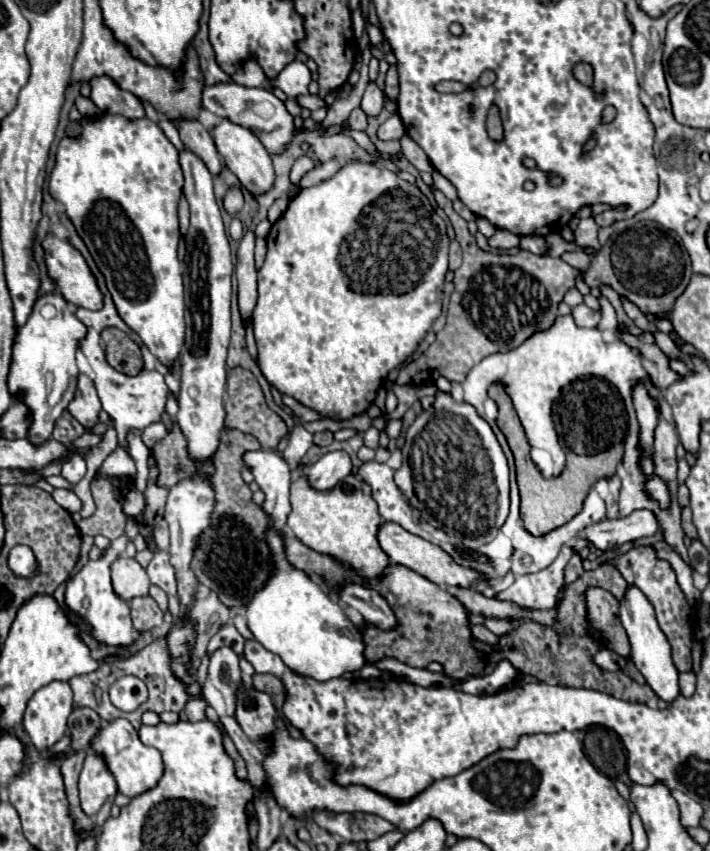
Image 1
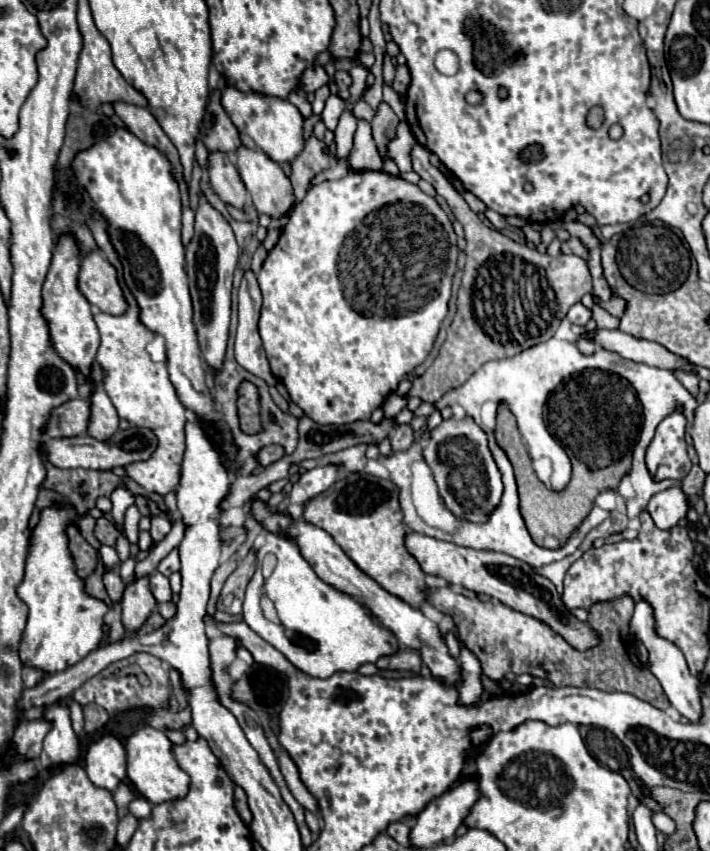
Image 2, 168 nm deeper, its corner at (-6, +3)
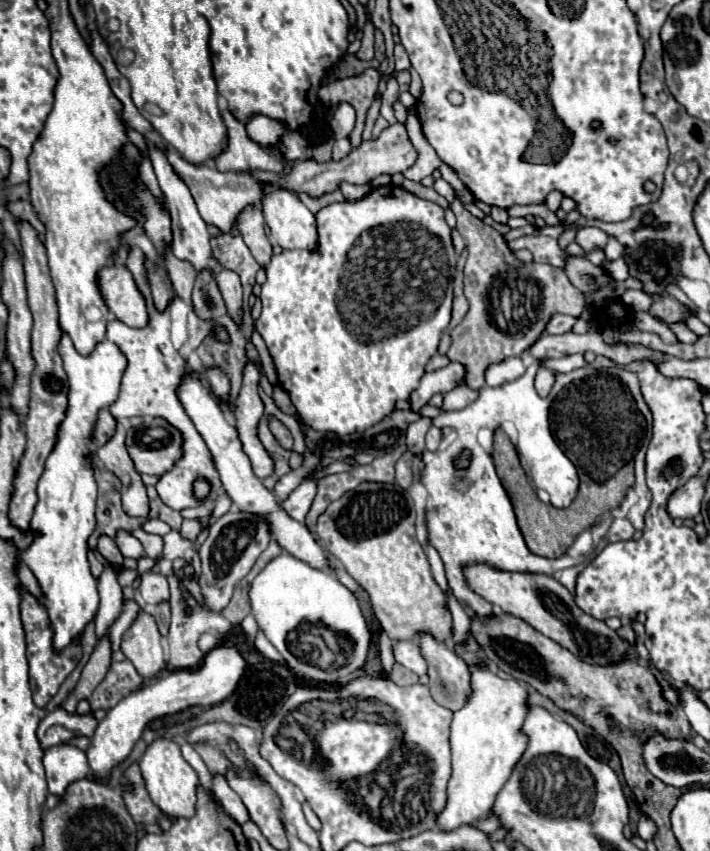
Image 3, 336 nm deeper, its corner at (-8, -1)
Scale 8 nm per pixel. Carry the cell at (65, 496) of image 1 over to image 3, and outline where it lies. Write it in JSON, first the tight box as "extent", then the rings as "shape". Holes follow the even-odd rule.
{"extent":[132,529,163,560],"shape":[[[137,529],[132,531],[134,537],[138,537],[142,543],[144,543],[144,549],[146,549],[146,555],[157,560],[162,555],[163,550],[163,538],[156,537],[156,535],[150,535],[143,529]]]}

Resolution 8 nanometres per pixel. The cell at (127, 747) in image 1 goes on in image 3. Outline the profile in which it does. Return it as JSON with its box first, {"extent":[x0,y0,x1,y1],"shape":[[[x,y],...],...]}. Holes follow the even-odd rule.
{"extent":[140,739,200,819],"shape":[[[156,739],[140,759],[140,769],[152,801],[172,819],[192,817],[196,813],[196,789],[200,785],[196,771],[184,761],[180,747],[170,739]]]}

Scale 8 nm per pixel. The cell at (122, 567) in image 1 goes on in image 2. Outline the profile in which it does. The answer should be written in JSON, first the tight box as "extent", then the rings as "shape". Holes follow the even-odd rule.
{"extent":[122,577,156,631],"shape":[[[132,577],[130,583],[126,583],[124,595],[122,595],[122,623],[126,631],[136,631],[148,615],[154,611],[156,599],[150,593],[150,577]]]}

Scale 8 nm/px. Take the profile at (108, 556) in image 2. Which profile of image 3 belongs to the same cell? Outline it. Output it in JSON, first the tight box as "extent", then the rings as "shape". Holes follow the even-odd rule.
{"extent":[96,567,122,639],"shape":[[[106,567],[98,577],[98,595],[100,607],[96,613],[96,639],[104,639],[108,635],[110,625],[118,619],[122,611],[122,587],[118,585],[114,569]]]}

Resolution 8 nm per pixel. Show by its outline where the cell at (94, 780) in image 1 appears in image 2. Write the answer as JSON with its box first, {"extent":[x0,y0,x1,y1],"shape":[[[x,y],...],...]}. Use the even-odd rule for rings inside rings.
{"extent":[84,735,126,793],"shape":[[[106,735],[88,747],[84,767],[96,787],[114,793],[126,779],[126,751],[116,737]]]}

